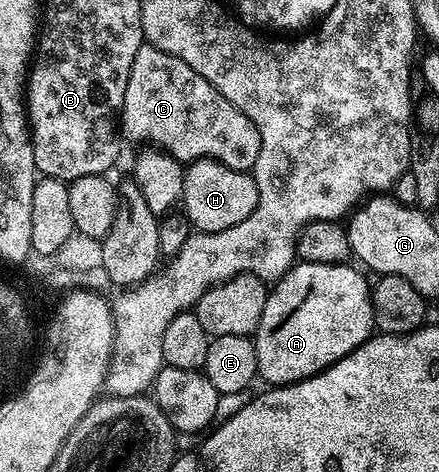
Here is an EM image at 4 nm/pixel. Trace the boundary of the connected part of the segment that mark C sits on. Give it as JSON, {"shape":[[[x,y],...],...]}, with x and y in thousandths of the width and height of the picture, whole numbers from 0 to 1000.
{"shape":[[[328,93],[319,110],[310,110],[310,127],[301,127],[301,153],[292,161],[292,186],[273,235],[273,284],[296,301],[342,301],[333,305],[417,347],[485,339],[531,360],[569,364],[583,347],[583,331],[592,331],[592,280],[583,280],[583,263],[574,263],[547,229],[510,212],[510,203],[501,203],[456,153],[428,144],[419,127],[364,110],[364,102],[339,93]]]}

